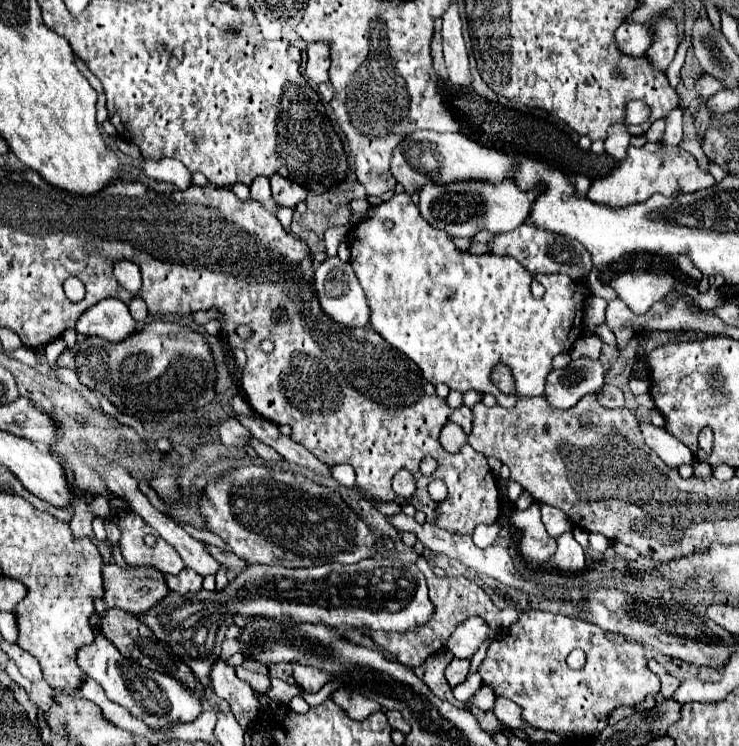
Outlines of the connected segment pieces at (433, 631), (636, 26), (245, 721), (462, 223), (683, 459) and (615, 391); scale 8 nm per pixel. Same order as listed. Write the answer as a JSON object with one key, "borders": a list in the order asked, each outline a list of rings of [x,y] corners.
{"borders":[[[[417,559],[417,567],[427,579],[429,599],[435,605],[435,617],[431,617],[431,625],[423,625],[423,629],[419,629],[419,633],[403,633],[403,635],[399,635],[399,633],[371,633],[373,641],[377,645],[385,647],[387,651],[391,651],[399,663],[411,665],[411,667],[421,665],[429,655],[433,655],[435,651],[445,647],[445,643],[449,641],[449,637],[457,625],[461,625],[465,619],[469,619],[473,615],[481,617],[493,631],[497,631],[497,629],[503,631],[511,623],[515,623],[515,619],[517,619],[515,607],[497,609],[493,605],[493,601],[489,599],[489,595],[479,585],[469,581],[467,577],[437,577],[427,559]]],[[[623,23],[615,31],[615,41],[621,53],[629,57],[643,57],[651,45],[651,33],[641,23]]],[[[219,657],[213,663],[209,671],[209,681],[215,695],[229,701],[231,711],[239,721],[239,725],[243,725],[243,729],[249,729],[257,723],[259,701],[253,697],[253,689],[249,687],[249,683],[241,681],[235,675],[235,667],[227,665],[223,657]]],[[[469,181],[451,185],[425,185],[419,193],[419,211],[429,225],[447,231],[451,237],[473,237],[481,229],[493,233],[507,233],[527,221],[531,201],[535,191],[519,191],[513,181],[503,181],[499,185]]],[[[647,421],[641,423],[641,433],[645,443],[665,461],[669,467],[681,467],[681,465],[691,465],[693,463],[693,453],[673,435],[665,433],[661,427],[655,427]]],[[[607,385],[607,391],[599,391],[597,399],[603,407],[623,407],[623,393],[619,387]]]]}

